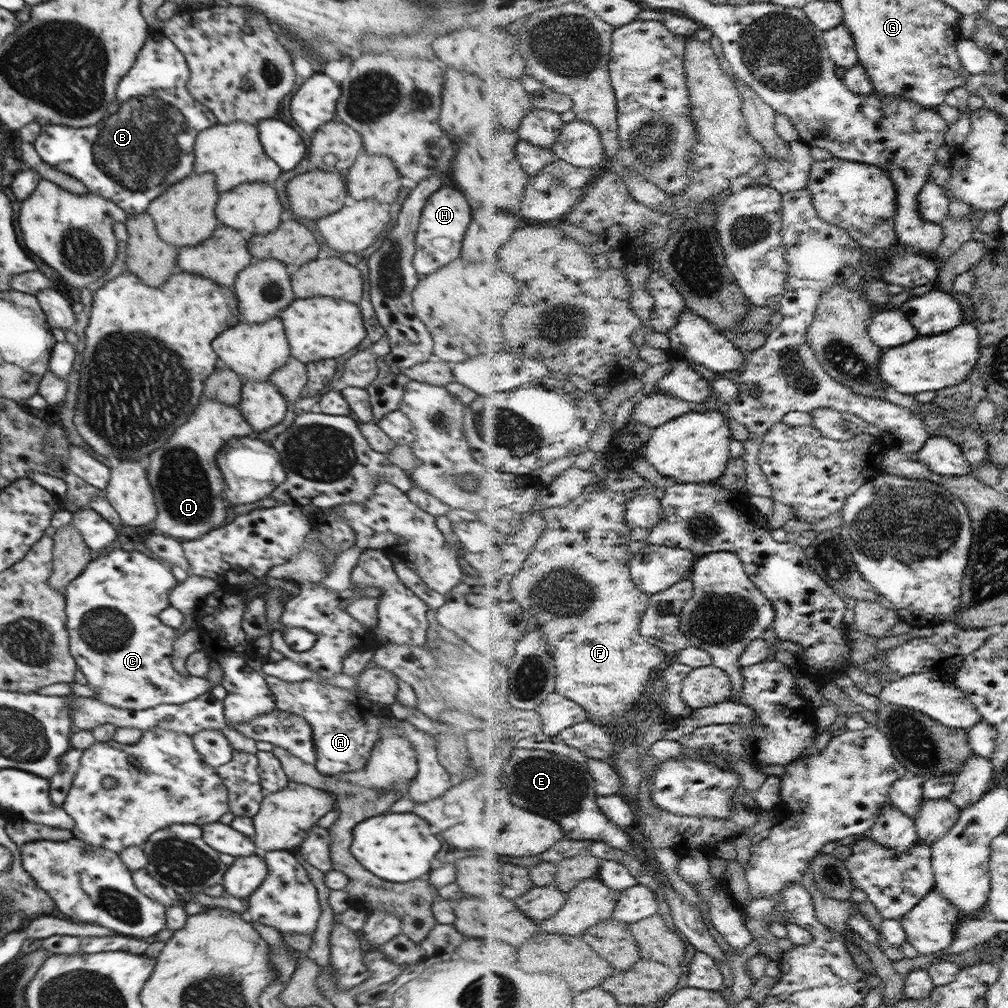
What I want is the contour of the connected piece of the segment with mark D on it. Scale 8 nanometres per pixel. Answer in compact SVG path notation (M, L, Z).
M202 397L196 410L188 416L188 424L180 424L163 448L151 452L147 480L152 486L157 509L154 528L162 535L189 541L198 540L231 520L232 507L223 498L225 481L216 458L231 439L251 435L254 435L254 430L238 405L228 406Z

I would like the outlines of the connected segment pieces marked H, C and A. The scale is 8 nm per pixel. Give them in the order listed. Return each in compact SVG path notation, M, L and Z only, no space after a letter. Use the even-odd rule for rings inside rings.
M442 186L428 196L421 210L420 224L415 235L413 265L420 276L430 275L434 270L446 266L461 254L461 244L471 223L474 205L455 186Z
M123 547L92 559L80 576L68 584L64 594L69 651L85 674L87 685L95 691L94 697L116 708L148 710L160 703L182 704L211 690L206 678L182 675L172 666L176 633L174 628L160 622L159 614L171 606L169 594L178 583L171 568L162 562Z
M263 676L274 695L277 709L296 714L312 725L312 736L316 750L316 770L326 776L336 776L360 770L368 762L372 748L380 740L378 730L393 716L388 705L380 705L360 693L357 689L342 689L330 683L314 679L304 682L286 682L276 676Z

